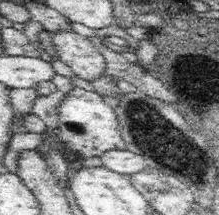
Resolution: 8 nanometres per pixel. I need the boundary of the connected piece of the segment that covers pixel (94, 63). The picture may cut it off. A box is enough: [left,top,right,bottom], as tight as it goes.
[52,30,107,82]

